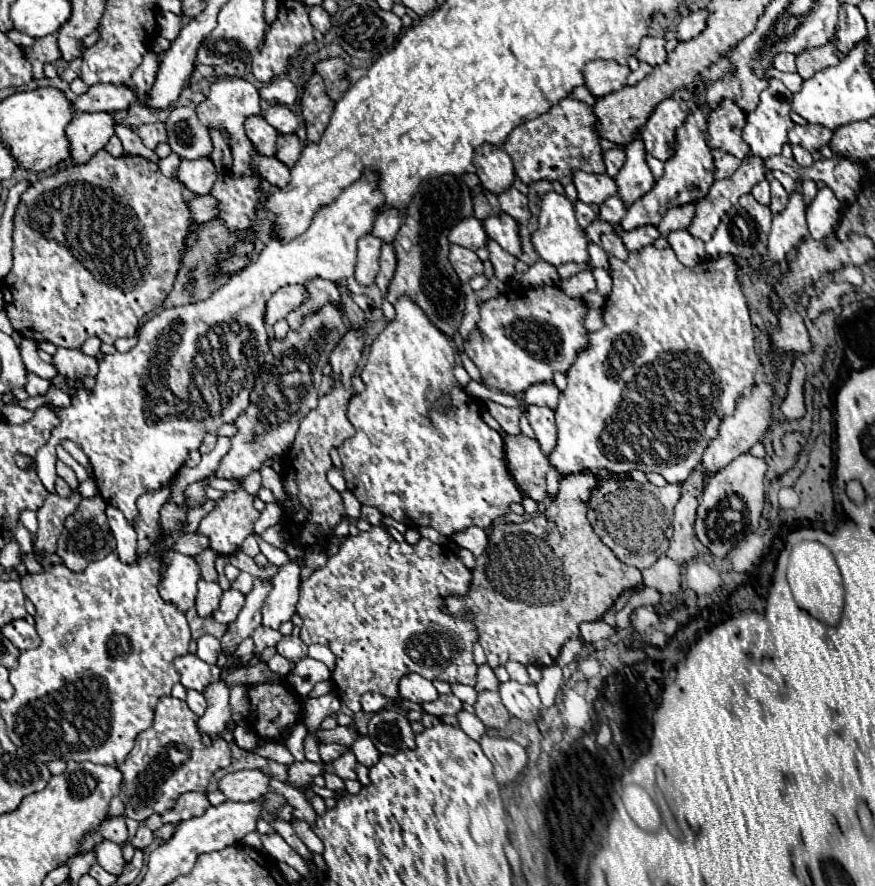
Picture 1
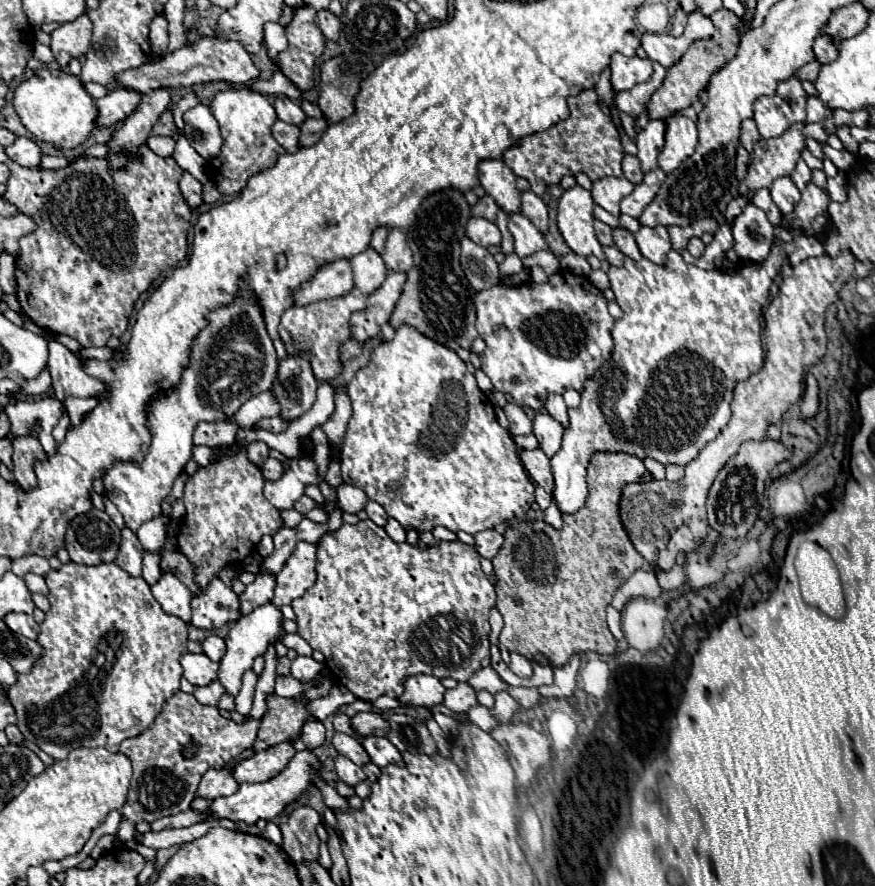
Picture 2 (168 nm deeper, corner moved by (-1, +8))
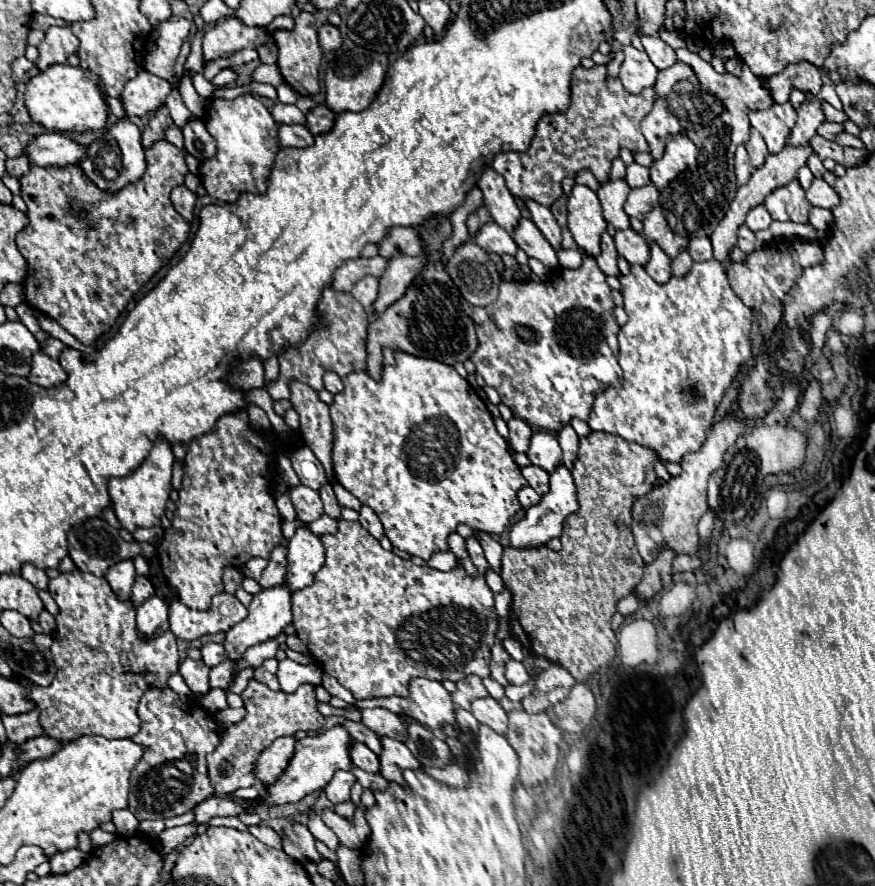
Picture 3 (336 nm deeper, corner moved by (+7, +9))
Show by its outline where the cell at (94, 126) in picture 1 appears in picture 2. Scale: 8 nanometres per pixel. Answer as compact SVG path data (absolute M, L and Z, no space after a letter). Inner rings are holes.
M115 89L115 91L109 91L103 99L95 99L95 107L97 107L95 125L99 129L105 129L105 127L117 125L119 121L125 121L129 113L137 107L139 97L141 95L135 91Z

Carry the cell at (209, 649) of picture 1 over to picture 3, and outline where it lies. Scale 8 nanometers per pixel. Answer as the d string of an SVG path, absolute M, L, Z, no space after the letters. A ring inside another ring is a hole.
M215 642L205 644L205 646L201 648L201 654L203 654L203 662L205 662L209 668L221 664L221 662L229 656L229 654L225 654L223 644L215 644Z

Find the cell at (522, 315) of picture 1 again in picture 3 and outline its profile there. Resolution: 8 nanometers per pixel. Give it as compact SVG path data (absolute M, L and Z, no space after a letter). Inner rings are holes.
M583 256L583 264L575 270L559 270L553 276L549 276L549 280L543 282L531 282L531 280L503 280L499 286L499 296L493 304L485 306L485 308L473 308L473 322L475 322L475 330L477 330L477 338L479 338L479 348L475 350L475 354L471 356L471 362L477 368L477 374L483 376L483 380L487 382L487 386L495 388L503 400L503 404L507 404L515 416L519 416L521 420L525 420L531 426L537 426L539 430L545 432L559 432L565 424L571 424L573 418L581 418L587 420L591 406L593 406L593 398L609 388L609 386L621 386L621 366L617 362L617 334L619 334L619 324L615 320L613 314L615 302L611 298L611 288L607 284L607 276L601 272L601 268L597 266L597 260L593 256Z

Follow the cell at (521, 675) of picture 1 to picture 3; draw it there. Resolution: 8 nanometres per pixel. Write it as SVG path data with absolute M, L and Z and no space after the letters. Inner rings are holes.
M509 660L509 662L507 662L505 678L509 680L509 684L521 686L521 684L527 684L527 682L529 682L529 672L527 672L527 668L525 668L521 662Z

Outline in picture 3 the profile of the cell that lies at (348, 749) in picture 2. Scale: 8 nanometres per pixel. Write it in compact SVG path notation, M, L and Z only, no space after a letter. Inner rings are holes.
M355 742L355 744L351 746L351 760L353 760L353 764L359 766L361 770L371 772L371 774L379 774L379 768L381 768L379 756L377 756L375 752L371 752L365 744Z

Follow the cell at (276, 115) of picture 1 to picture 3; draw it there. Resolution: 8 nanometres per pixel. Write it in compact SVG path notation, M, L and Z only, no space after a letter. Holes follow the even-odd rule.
M277 102L271 114L279 124L305 124L305 114L293 104Z

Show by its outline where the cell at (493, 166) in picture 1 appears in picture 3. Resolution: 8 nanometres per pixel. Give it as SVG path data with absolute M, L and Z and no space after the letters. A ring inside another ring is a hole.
M485 168L477 186L483 192L485 208L489 210L491 218L501 228L505 228L509 234L513 234L515 226L521 220L521 210L519 210L515 198L511 196L511 192L507 190L505 180L493 168Z

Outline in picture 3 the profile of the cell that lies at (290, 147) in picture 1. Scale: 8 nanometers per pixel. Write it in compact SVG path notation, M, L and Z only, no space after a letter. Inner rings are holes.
M325 104L313 108L309 114L307 114L307 128L313 132L313 134L323 134L323 132L329 132L333 128L333 122L335 122L335 112L329 110Z

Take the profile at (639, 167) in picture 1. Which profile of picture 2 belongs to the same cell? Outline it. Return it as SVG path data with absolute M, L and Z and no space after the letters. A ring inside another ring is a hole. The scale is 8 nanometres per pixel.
M649 121L643 131L637 133L637 159L641 161L643 173L657 169L657 155L663 147L665 121Z

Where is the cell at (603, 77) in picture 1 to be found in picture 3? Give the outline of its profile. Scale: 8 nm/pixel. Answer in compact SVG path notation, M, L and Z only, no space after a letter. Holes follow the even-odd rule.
M631 44L623 46L623 54L625 54L625 62L621 66L619 78L625 90L629 90L631 94L639 94L645 88L653 88L659 70L653 66L649 56L633 48Z

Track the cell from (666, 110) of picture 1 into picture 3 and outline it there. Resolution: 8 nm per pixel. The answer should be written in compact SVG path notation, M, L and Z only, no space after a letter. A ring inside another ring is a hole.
M685 134L669 136L665 156L661 160L655 160L655 164L651 166L651 182L659 190L665 190L665 186L669 186L669 182L673 182L677 174L697 162L697 154L699 152L695 144Z

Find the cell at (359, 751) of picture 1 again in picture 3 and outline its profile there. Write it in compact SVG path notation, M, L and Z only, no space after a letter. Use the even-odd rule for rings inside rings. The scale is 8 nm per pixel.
M383 738L383 752L379 754L381 760L381 776L387 782L397 782L399 786L407 786L403 780L403 770L417 770L421 762L411 754L411 750L393 738Z

